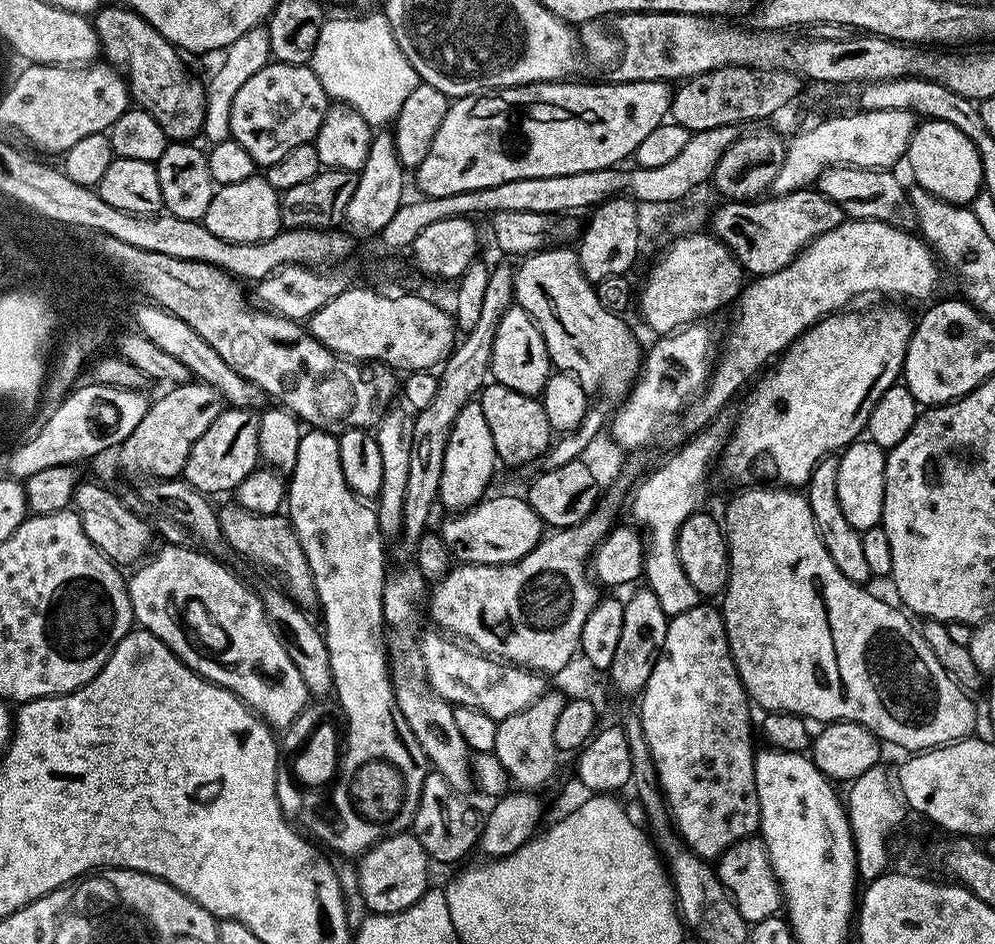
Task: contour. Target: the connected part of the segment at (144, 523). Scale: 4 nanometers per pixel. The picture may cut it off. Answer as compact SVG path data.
M77 483L72 504L80 516L82 530L86 530L86 538L90 538L90 542L94 542L94 546L98 546L98 550L102 550L105 558L111 560L113 564L125 566L124 564L133 563L132 565L135 565L149 551L148 543L152 538L154 539L149 521L143 516L136 516L130 510L126 510L111 487L103 488L100 484Z

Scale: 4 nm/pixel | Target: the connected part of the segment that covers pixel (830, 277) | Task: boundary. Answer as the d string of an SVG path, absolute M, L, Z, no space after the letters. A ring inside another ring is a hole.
M844 219L834 230L822 234L817 240L812 240L796 255L794 262L790 262L790 266L776 270L774 274L749 279L745 283L743 292L734 301L736 317L728 328L724 349L721 352L719 349L718 359L708 377L708 383L704 385L703 393L679 413L680 425L676 428L677 434L680 438L687 438L707 428L723 413L720 411L735 398L736 391L748 379L751 381L765 365L775 361L806 329L813 328L818 321L826 319L827 316L847 309L851 305L848 304L851 300L856 300L859 296L868 296L873 292L876 296L893 296L896 299L893 301L896 302L928 302L937 295L935 292L940 284L940 272L942 273L942 268L937 257L919 235L877 220Z

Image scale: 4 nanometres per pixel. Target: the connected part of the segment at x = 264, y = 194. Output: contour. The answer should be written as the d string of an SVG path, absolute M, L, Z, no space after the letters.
M263 175L246 178L246 182L221 184L215 189L213 200L202 219L203 226L226 242L266 242L282 230L280 222L280 193Z

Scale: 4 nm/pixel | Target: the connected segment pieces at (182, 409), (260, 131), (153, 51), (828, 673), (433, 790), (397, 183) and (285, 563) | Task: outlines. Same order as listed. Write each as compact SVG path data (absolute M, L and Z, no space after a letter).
M189 382L186 384L177 384L167 389L165 396L160 396L157 400L153 399L149 403L146 414L138 426L134 426L134 434L126 438L118 449L120 455L120 464L128 472L145 472L143 475L148 478L158 480L170 480L179 477L186 466L186 458L190 458L190 450L202 434L218 418L218 414L223 412L226 407L226 401L220 395L220 391L214 386L203 382Z
M269 62L264 69L258 70L252 78L249 78L235 95L233 105L230 108L230 130L231 139L238 142L238 146L242 146L242 150L246 150L246 154L250 154L250 158L254 158L254 162L258 166L267 166L278 162L278 158L283 158L289 150L294 150L294 146L302 146L315 141L318 130L322 126L322 118L326 114L326 110L330 107L330 101L326 90L322 90L322 82L318 82L318 78L312 73L311 67L302 64L281 64L279 62Z
M119 3L111 4L99 8L94 13L96 36L100 40L103 59L124 77L124 81L128 83L128 95L134 101L135 107L148 112L150 118L154 118L154 122L158 122L158 126L162 126L169 141L191 141L192 135L195 132L197 135L204 127L205 85L199 84L194 77L188 76L183 62L180 61L181 53L165 36L158 34L158 30L154 30L154 26L150 26L150 22L146 22L146 18L142 18L131 8L125 8Z
M748 486L737 492L740 493L729 502L728 509L725 510L724 516L722 515L724 539L728 542L728 585L722 593L722 611L726 638L730 642L730 654L734 658L738 678L746 690L749 701L757 709L764 708L765 713L789 712L795 716L802 716L809 722L853 720L855 724L866 726L873 734L879 736L885 745L897 744L900 748L909 748L907 751L912 754L925 748L941 748L943 744L969 739L976 728L973 697L963 692L950 678L950 674L942 670L942 662L934 658L934 650L930 650L930 646L924 640L923 631L917 625L915 628L907 620L909 617L895 603L892 605L879 600L874 593L867 592L869 589L865 585L850 582L850 578L846 578L846 574L842 574L842 570L834 566L834 558L830 558L826 546L822 546L822 538L816 529L807 495L787 486Z
M434 770L429 771L422 782L422 798L418 802L418 810L412 820L410 831L418 838L418 842L422 842L426 854L435 863L437 860L440 864L452 864L455 860L462 859L471 848L477 847L482 816L479 816L464 799L461 793L452 789L446 778L442 778L442 774Z
M386 130L375 133L366 158L366 166L358 174L358 186L355 187L354 197L350 198L345 216L347 229L349 227L348 230L357 239L377 235L393 220L394 214L404 202L404 176L406 170L398 158L395 137Z
M229 502L224 509L221 507L218 513L220 529L233 553L241 552L246 559L253 560L264 568L273 568L284 579L283 587L288 595L301 608L308 610L311 609L311 604L317 603L316 587L310 574L310 562L306 562L306 550L302 550L302 542L298 542L298 534L287 515L254 514L235 502Z

